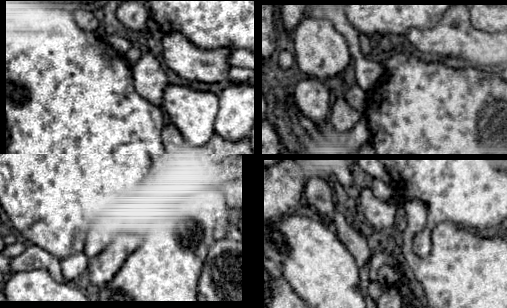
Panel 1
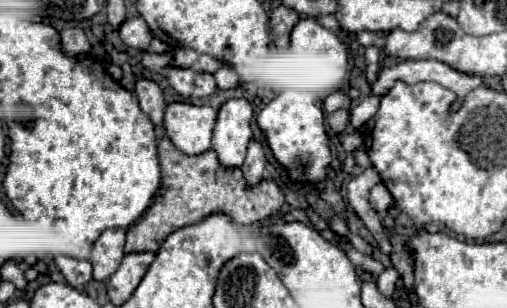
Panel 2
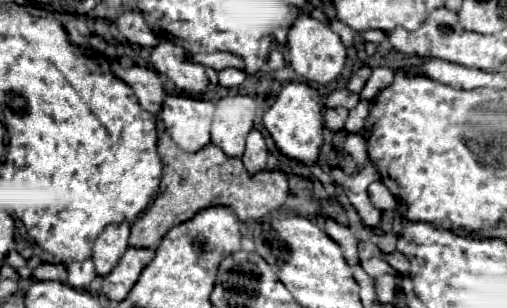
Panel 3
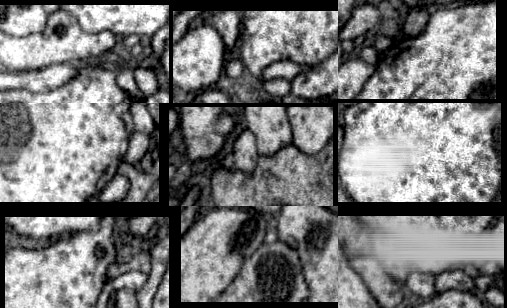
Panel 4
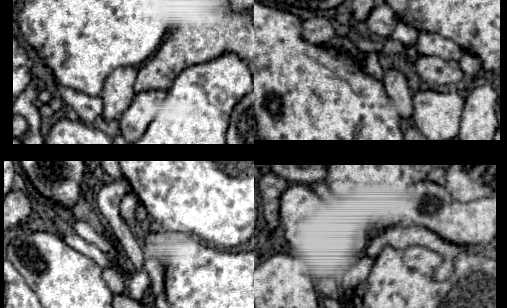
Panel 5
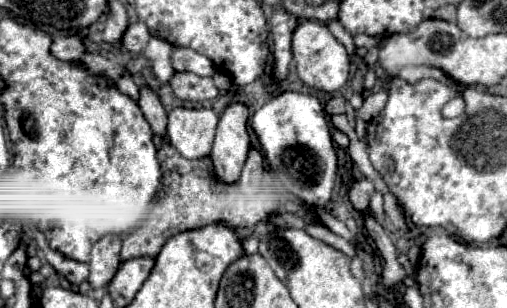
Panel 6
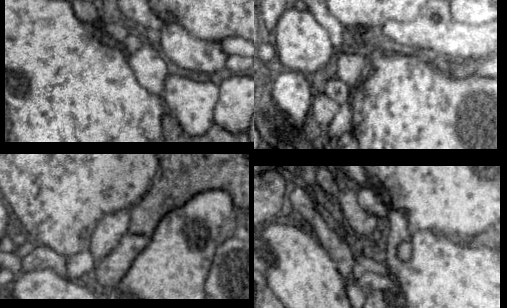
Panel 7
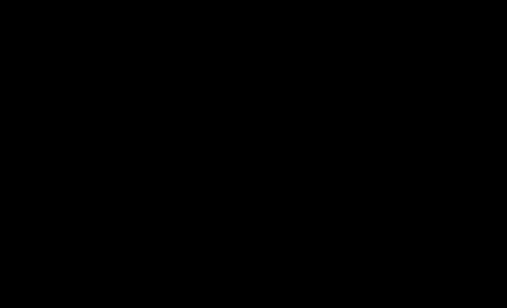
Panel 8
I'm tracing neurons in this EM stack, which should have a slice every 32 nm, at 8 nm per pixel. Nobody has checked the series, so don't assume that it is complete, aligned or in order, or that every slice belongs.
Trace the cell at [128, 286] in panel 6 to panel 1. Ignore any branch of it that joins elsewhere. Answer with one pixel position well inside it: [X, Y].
[105, 266]

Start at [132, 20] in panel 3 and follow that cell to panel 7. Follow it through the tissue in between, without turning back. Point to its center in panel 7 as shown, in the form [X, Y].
[136, 7]

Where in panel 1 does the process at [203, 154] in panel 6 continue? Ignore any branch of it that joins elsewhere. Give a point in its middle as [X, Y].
[194, 114]

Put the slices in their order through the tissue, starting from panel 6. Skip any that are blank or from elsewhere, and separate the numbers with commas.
6, 5, 2, 3, 4, 7, 1

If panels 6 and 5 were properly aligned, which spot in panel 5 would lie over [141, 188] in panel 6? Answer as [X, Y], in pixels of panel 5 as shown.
[153, 23]

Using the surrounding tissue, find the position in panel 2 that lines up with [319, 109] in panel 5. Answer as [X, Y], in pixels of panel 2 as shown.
[73, 124]

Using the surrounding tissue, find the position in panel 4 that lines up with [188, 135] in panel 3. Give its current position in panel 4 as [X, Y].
[313, 139]

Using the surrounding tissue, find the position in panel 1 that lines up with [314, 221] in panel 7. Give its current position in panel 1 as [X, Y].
[331, 215]

